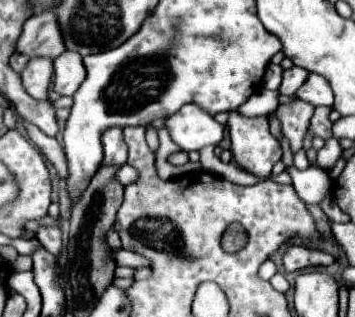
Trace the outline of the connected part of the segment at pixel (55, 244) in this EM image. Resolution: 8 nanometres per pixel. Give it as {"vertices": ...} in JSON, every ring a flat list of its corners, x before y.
{"vertices":[[42,227,36,233,36,239,52,253,52,255,60,255,62,253,62,231,54,229,54,227]]}

